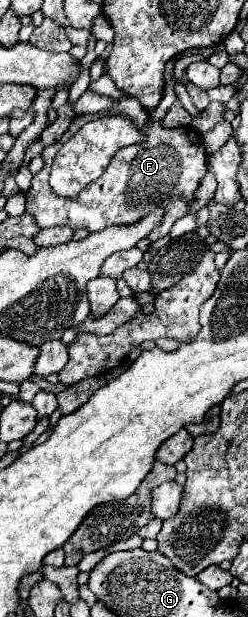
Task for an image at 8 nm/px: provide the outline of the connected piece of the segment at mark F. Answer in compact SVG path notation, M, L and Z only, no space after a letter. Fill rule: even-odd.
M122 96L122 100L116 102L116 114L128 116L134 120L138 126L146 126L146 142L138 146L128 146L116 152L116 156L110 160L108 168L104 174L96 180L90 182L88 188L80 190L76 198L60 198L52 192L48 184L50 176L50 166L60 150L86 122L96 120L100 116L110 114L110 110L98 112L98 114L82 114L72 120L68 130L62 134L58 142L52 146L44 148L44 170L38 172L32 180L32 188L28 194L28 204L26 212L30 212L40 228L50 228L50 226L70 226L70 228L84 228L88 232L100 232L106 226L122 226L122 224L134 224L140 218L144 218L148 212L152 212L156 206L162 206L166 210L166 216L162 224L148 236L148 240L156 242L158 238L164 238L172 224L188 214L190 200L194 196L194 190L198 188L202 176L206 174L206 148L202 144L202 138L196 130L188 128L164 128L160 122L150 120L148 110L132 96ZM152 126L152 128L148 128Z

